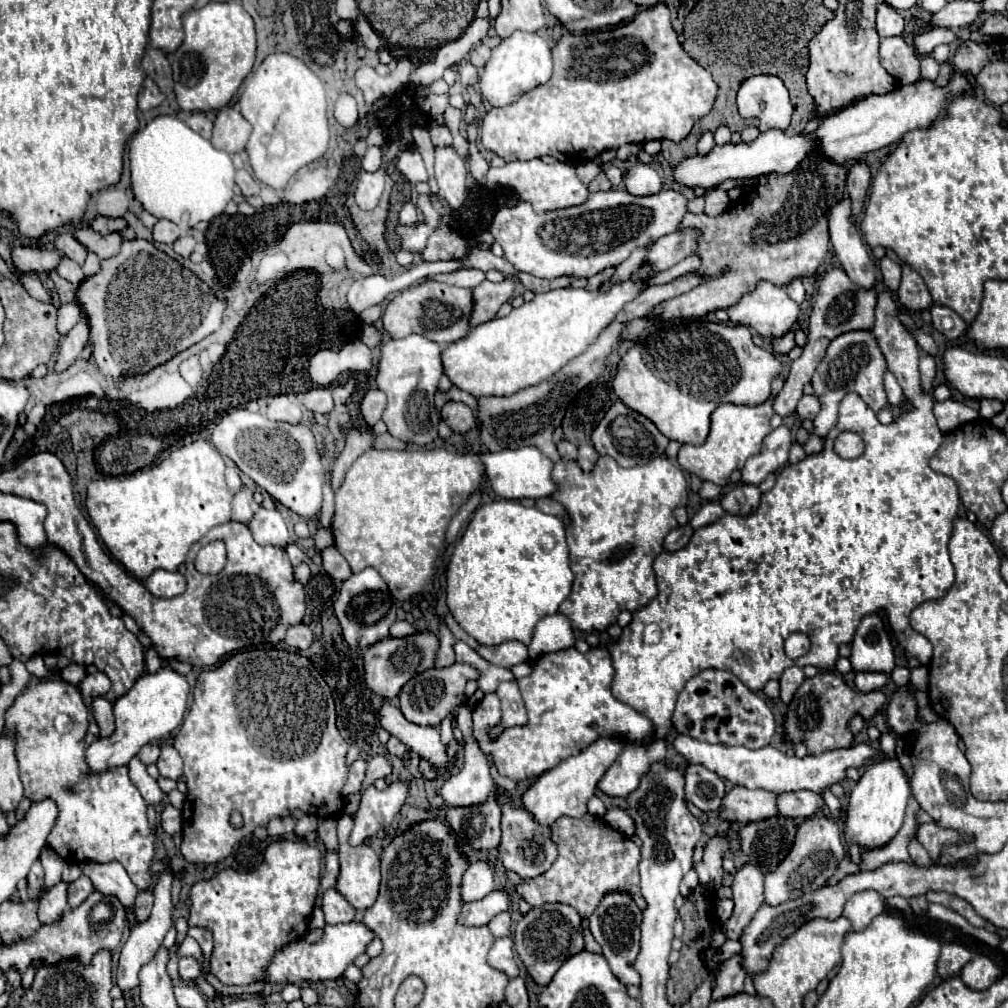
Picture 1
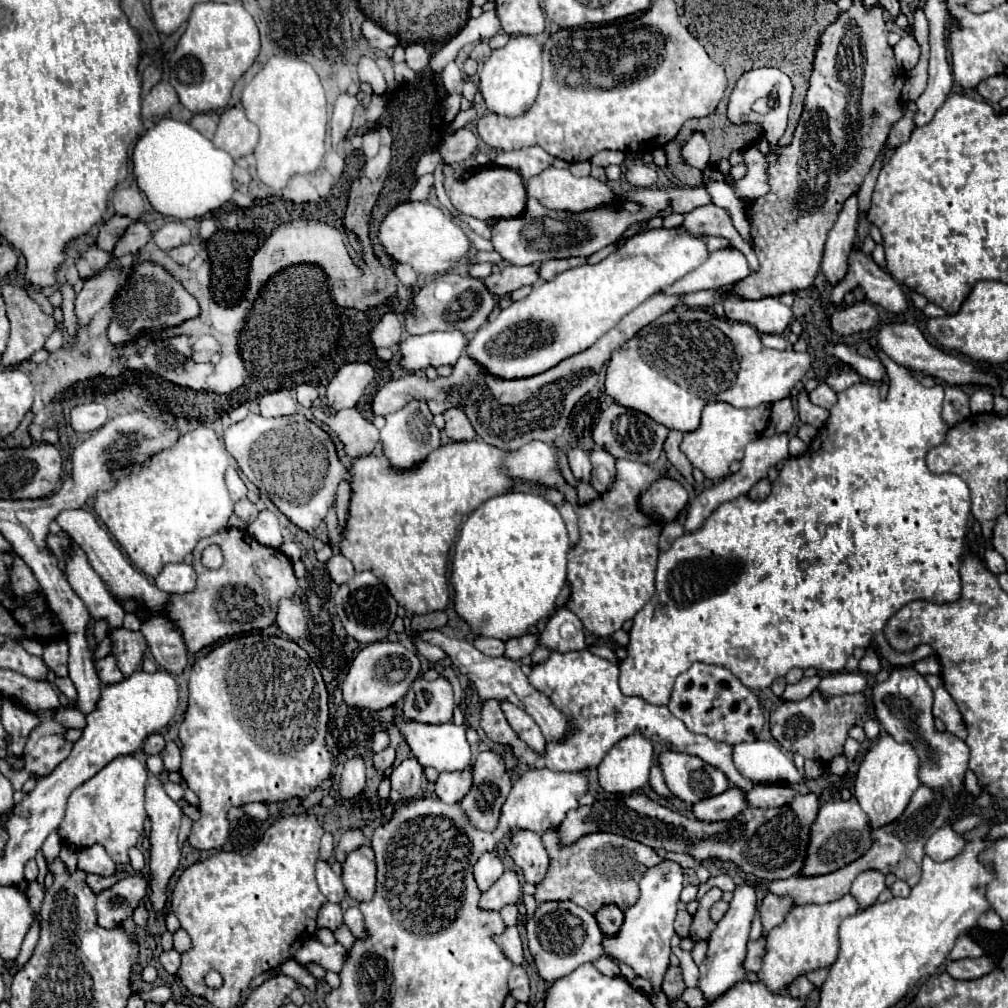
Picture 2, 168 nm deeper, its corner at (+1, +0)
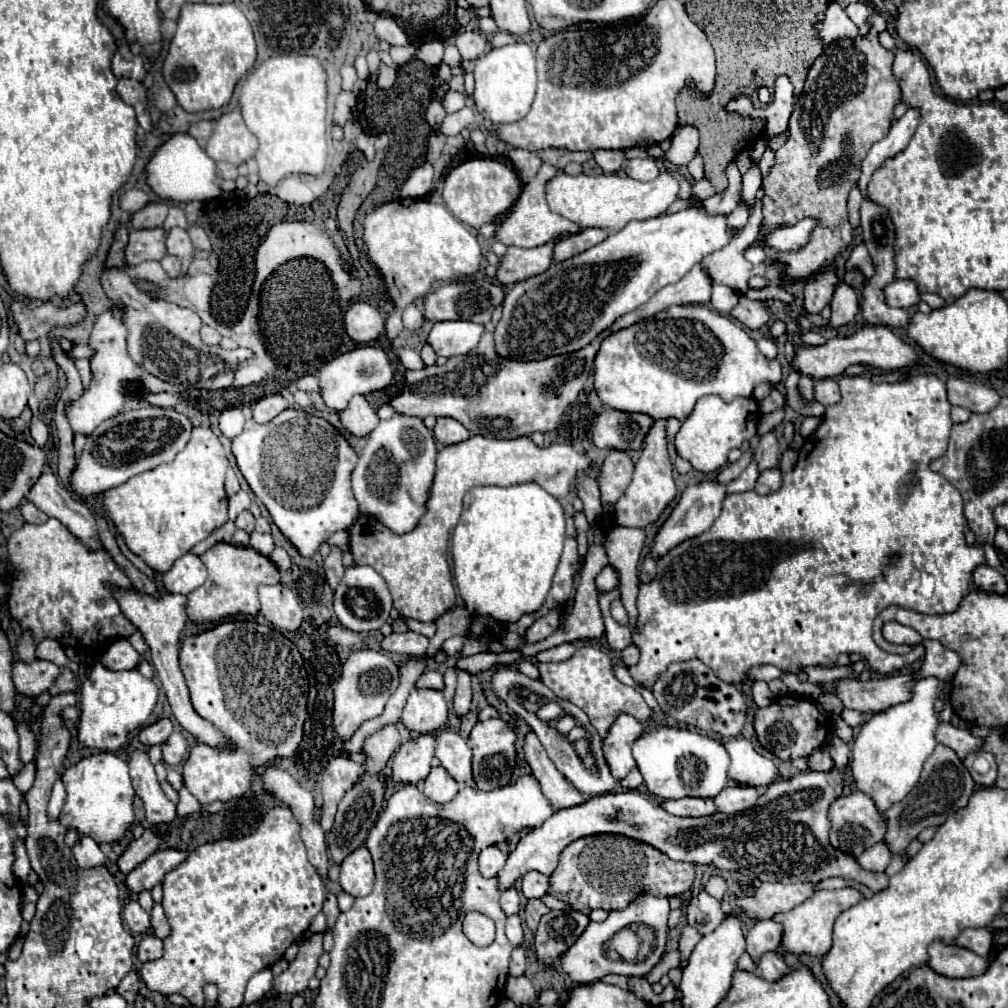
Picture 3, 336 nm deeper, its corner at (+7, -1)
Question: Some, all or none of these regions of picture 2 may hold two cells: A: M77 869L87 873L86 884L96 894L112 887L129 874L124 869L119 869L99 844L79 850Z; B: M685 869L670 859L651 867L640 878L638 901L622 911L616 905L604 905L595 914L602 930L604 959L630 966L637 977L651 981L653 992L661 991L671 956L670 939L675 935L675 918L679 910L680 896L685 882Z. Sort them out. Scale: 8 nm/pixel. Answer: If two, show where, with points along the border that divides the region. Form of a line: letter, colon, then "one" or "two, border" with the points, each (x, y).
A: two, border (117, 867), (110, 875), (87, 874)
B: two, border (623, 912), (623, 921), (618, 931), (613, 935), (604, 935)

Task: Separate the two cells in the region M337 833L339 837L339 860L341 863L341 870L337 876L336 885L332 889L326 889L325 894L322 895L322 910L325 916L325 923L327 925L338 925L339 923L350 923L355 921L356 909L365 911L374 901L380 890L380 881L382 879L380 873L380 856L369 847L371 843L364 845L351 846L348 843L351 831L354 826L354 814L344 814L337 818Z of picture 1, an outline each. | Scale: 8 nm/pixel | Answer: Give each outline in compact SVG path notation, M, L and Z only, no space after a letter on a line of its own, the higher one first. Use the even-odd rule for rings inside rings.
M344 814L337 818L337 820L337 833L339 837L338 855L341 863L341 870L337 876L334 889L336 889L336 891L338 891L341 896L355 908L355 910L361 909L365 911L366 909L369 909L371 905L374 905L374 901L377 900L379 894L380 881L382 879L380 873L380 856L378 851L375 855L375 851L369 847L371 843L358 846L351 846L348 843L348 839L354 826L354 814Z
M334 888L326 889L322 895L322 910L327 925L355 921L355 908Z

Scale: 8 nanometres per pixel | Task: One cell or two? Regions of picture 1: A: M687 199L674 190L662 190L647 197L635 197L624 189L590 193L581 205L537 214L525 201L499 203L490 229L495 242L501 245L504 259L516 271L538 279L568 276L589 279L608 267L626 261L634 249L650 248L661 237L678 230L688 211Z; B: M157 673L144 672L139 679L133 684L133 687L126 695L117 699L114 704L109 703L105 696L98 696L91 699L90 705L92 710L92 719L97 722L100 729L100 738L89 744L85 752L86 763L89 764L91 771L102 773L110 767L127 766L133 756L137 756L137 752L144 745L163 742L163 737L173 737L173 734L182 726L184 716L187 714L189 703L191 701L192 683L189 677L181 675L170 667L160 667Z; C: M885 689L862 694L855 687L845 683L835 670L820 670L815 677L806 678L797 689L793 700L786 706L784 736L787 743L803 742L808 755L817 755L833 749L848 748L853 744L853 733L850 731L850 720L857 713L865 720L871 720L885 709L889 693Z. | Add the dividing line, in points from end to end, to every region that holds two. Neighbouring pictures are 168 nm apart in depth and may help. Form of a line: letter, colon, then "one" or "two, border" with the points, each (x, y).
A: one
B: two, border (113, 704), (114, 731), (109, 736), (100, 737)
C: one

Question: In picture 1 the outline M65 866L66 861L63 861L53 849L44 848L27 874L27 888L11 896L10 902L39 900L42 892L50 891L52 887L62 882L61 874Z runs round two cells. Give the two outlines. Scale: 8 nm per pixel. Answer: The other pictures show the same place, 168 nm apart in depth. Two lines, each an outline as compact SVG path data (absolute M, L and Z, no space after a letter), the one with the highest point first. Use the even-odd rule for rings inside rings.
M46 847L41 850L38 861L41 862L44 869L44 892L50 891L52 887L62 882L63 868L66 861L63 861L53 849Z
M40 861L33 862L33 866L27 874L27 888L16 892L10 898L10 902L29 902L39 900L44 892L44 869Z

